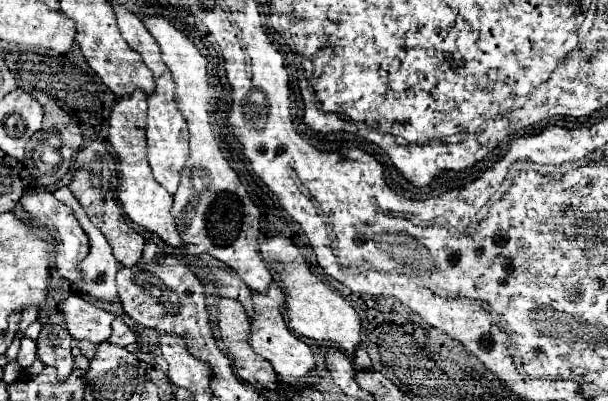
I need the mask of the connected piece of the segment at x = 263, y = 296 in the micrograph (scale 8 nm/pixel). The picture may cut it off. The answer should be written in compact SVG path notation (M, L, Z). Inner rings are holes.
M271 283L267 287L267 293L251 291L251 299L253 299L253 307L255 307L255 313L251 315L251 335L249 335L253 351L263 355L273 365L275 373L283 381L297 381L297 379L305 377L305 373L311 373L313 365L315 365L315 357L313 357L309 345L303 343L299 337L295 337L287 329L283 315L281 315L285 293L275 283Z

